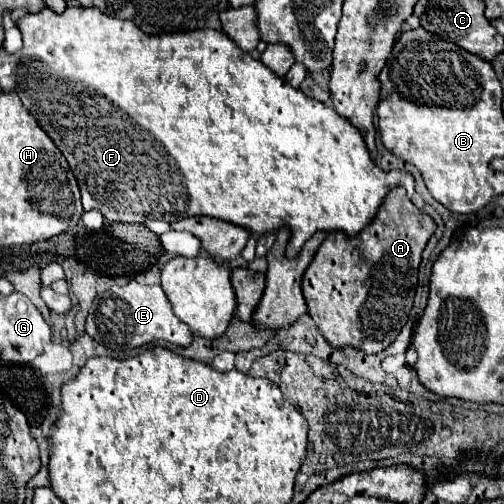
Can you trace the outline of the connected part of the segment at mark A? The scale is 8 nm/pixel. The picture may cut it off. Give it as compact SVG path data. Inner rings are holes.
M396 186L384 198L374 220L360 234L348 236L344 232L330 232L326 236L302 278L302 292L308 302L308 314L332 346L352 346L364 350L366 354L378 354L394 342L394 338L408 320L412 300L416 294L422 252L434 232L436 222L412 204L404 188Z

